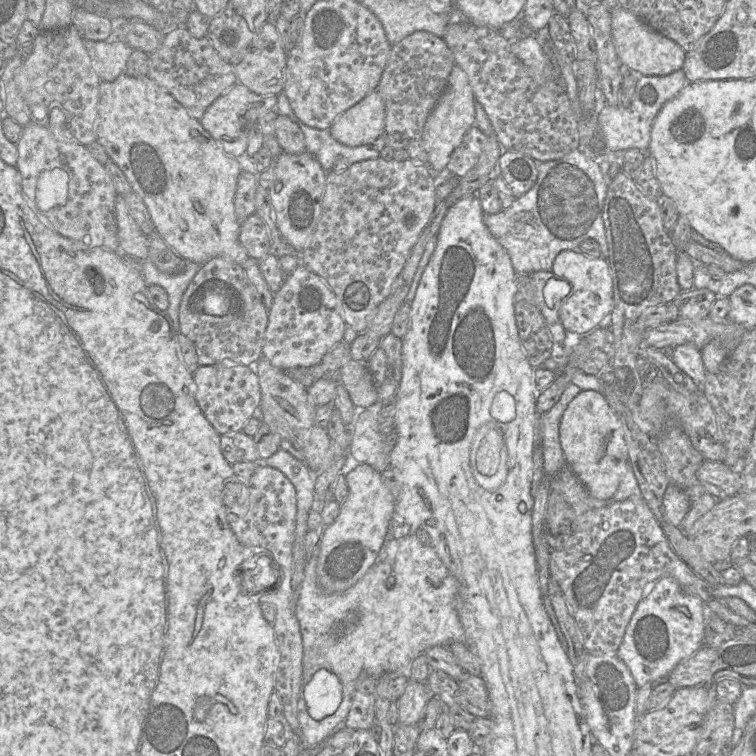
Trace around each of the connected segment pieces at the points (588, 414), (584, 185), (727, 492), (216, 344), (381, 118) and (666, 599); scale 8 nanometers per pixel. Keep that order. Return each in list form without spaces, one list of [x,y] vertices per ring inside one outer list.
[[[581,390],[577,394],[563,413],[559,438],[567,465],[588,494],[594,499],[610,500],[629,468],[629,461],[622,423],[602,393]]]
[[[574,150],[558,160],[538,161],[534,160],[538,171],[537,181],[534,186],[524,195],[516,198],[510,208],[502,210],[497,214],[485,214],[483,216],[484,223],[493,237],[507,251],[510,256],[512,266],[517,274],[531,274],[536,271],[552,271],[553,262],[556,256],[564,250],[579,250],[580,244],[588,238],[594,239],[600,246],[601,256],[608,260],[609,250],[606,240],[606,233],[603,221],[604,201],[607,195],[608,185],[605,183],[600,171],[599,163],[580,150]]]
[[[704,461],[697,478],[717,501],[737,495],[742,487],[740,475],[722,462]]]
[[[224,257],[212,258],[202,264],[180,303],[179,332],[195,346],[199,366],[228,359],[254,367],[262,358],[267,323],[268,309],[249,282],[244,267]]]
[[[373,90],[339,115],[329,131],[338,142],[354,147],[372,143],[385,133],[385,104],[379,92]]]
[[[672,578],[648,583],[626,627],[616,655],[629,669],[636,685],[654,685],[665,680],[673,668],[704,645],[704,604],[685,593]]]

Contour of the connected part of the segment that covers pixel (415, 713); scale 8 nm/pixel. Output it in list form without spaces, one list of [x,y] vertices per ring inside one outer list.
[[[409,680],[404,693],[398,699],[398,724],[416,725],[431,694],[426,682]]]

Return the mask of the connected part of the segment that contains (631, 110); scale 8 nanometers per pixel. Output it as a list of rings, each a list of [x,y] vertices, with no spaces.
[[[684,71],[664,76],[642,75],[637,80],[633,101],[629,107],[605,105],[598,114],[597,140],[607,151],[636,148],[648,152],[653,122],[663,105],[674,98],[688,83]]]

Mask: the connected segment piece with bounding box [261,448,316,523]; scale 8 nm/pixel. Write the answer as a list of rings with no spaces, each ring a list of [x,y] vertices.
[[[281,448],[261,461],[261,465],[278,469],[293,484],[297,498],[296,523],[306,523],[308,513],[316,506],[314,475],[307,465]]]

